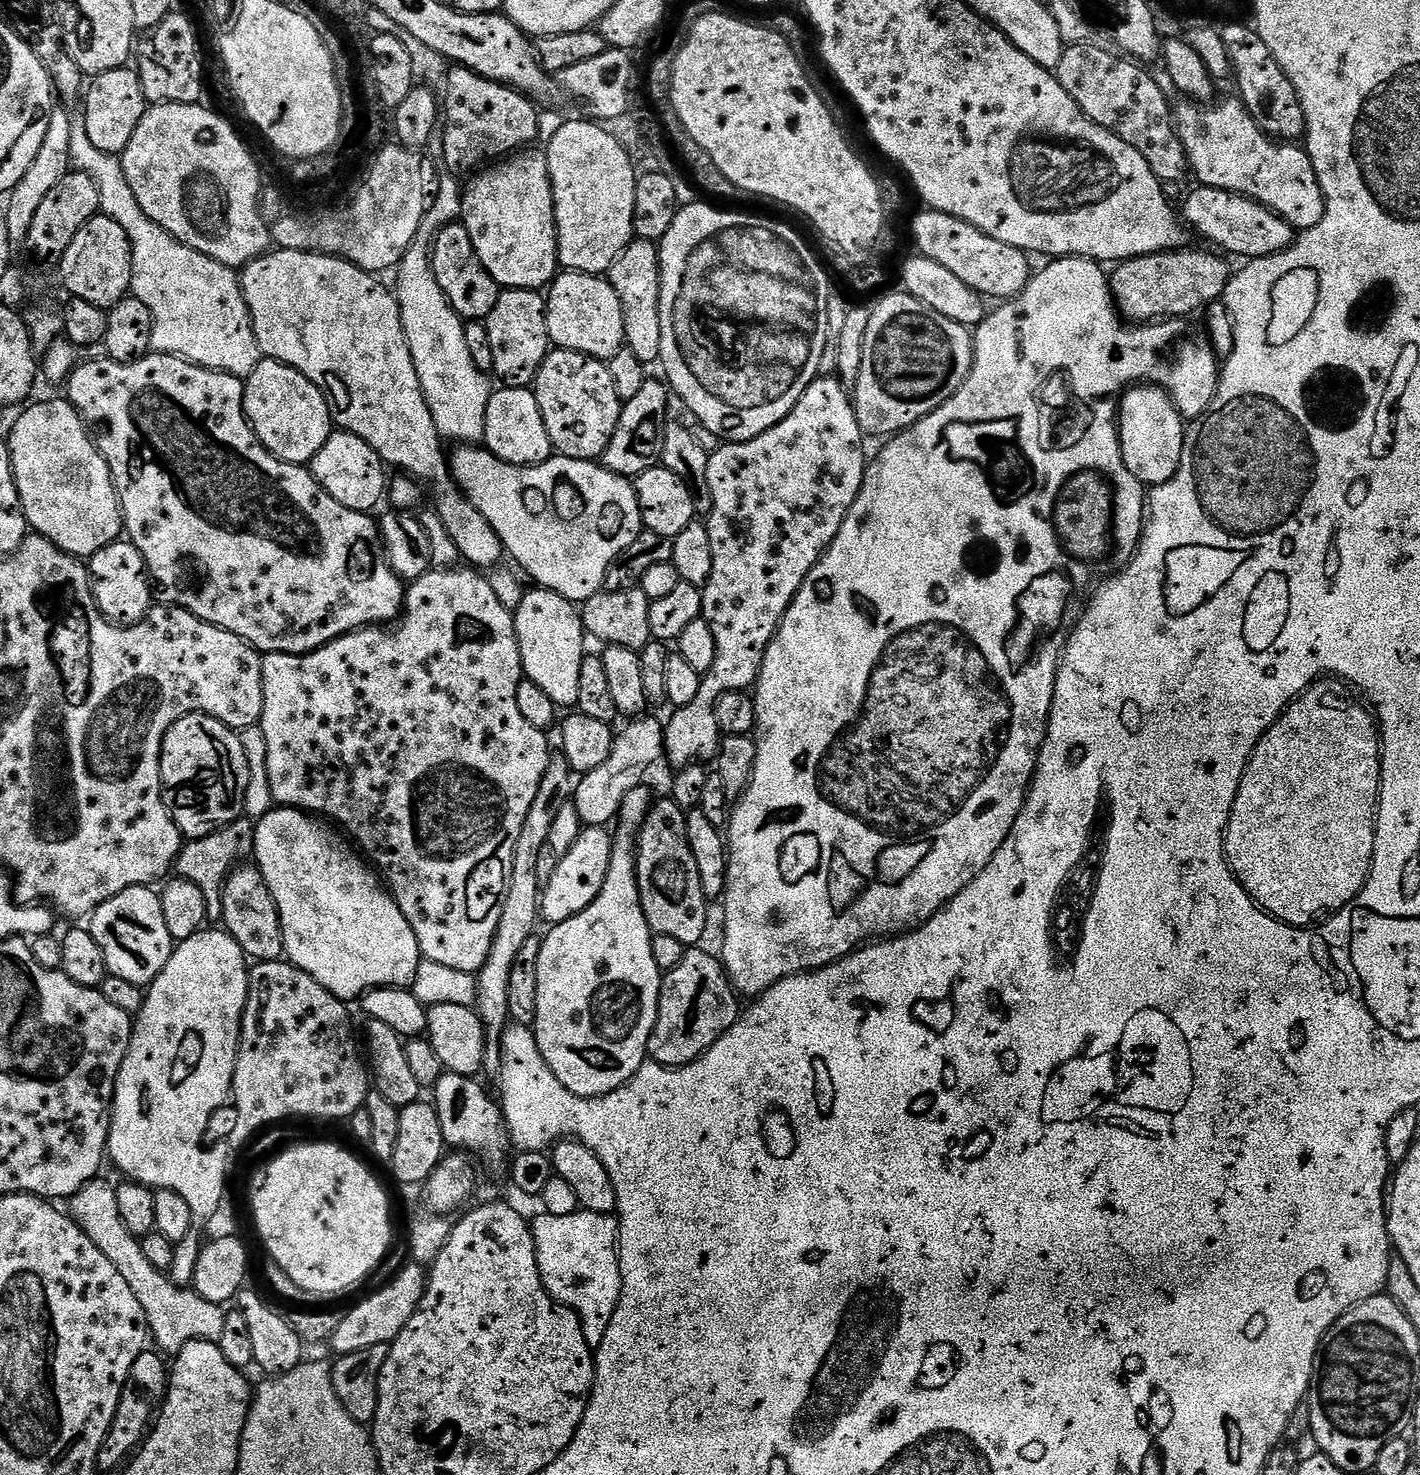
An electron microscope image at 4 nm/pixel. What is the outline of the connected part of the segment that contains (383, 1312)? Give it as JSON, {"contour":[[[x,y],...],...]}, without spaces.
{"contour":[[[408,1262],[385,1288],[378,1289],[373,1296],[366,1297],[361,1304],[354,1305],[348,1313],[345,1311],[341,1315],[338,1330],[334,1330],[330,1341],[330,1347],[336,1351],[335,1355],[342,1357],[351,1352],[366,1350],[370,1346],[391,1345],[397,1334],[406,1326],[406,1322],[410,1322],[410,1318],[414,1318],[420,1308],[425,1287],[425,1265]]]}

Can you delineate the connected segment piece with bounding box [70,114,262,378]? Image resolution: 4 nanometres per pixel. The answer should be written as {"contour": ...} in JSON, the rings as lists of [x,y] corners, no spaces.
{"contour":[[[83,115],[72,116],[70,122],[70,158],[72,168],[94,178],[98,186],[100,212],[110,217],[130,238],[132,247],[131,295],[146,302],[152,315],[152,352],[181,356],[191,364],[229,372],[247,378],[262,359],[252,319],[240,289],[239,275],[214,258],[178,242],[158,222],[154,222],[138,206],[130,182],[126,182],[124,161],[119,155],[98,150],[86,134]]]}

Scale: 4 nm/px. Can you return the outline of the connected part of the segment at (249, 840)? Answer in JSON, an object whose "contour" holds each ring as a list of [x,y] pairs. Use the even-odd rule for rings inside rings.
{"contour":[[[247,818],[235,820],[214,834],[203,836],[197,840],[188,840],[181,847],[176,859],[175,875],[181,880],[194,882],[194,886],[198,886],[198,890],[202,890],[202,894],[206,898],[209,917],[219,917],[220,894],[224,890],[224,884],[228,880],[228,876],[253,855],[255,846],[255,823]]]}

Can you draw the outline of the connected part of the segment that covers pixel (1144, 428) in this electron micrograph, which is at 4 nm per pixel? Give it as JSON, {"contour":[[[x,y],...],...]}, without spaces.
{"contour":[[[1133,386],[1120,397],[1118,427],[1126,470],[1145,486],[1170,482],[1182,462],[1186,421],[1167,392],[1155,386]]]}

